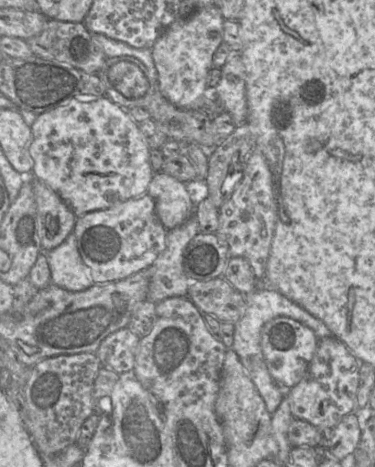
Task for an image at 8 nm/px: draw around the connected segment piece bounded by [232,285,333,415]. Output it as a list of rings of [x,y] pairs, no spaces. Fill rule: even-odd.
[[[268,285],[265,287],[257,287],[251,293],[245,295],[245,298],[246,310],[241,319],[235,323],[232,349],[237,352],[245,371],[263,398],[268,412],[272,415],[284,398],[285,390],[272,378],[265,362],[261,346],[261,329],[263,325],[273,318],[285,316],[292,318],[312,329],[319,339],[331,337],[333,335],[320,319],[312,315],[296,302],[286,297],[281,292]]]

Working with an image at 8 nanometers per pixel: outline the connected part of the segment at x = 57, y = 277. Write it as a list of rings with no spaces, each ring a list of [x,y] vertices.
[[[72,232],[60,245],[46,251],[46,256],[52,284],[71,292],[83,291],[95,284],[78,251],[76,237]]]

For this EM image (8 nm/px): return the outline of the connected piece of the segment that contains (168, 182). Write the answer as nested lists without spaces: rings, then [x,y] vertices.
[[[155,172],[148,188],[157,215],[166,229],[172,229],[185,222],[193,213],[195,205],[184,182],[164,172]]]

